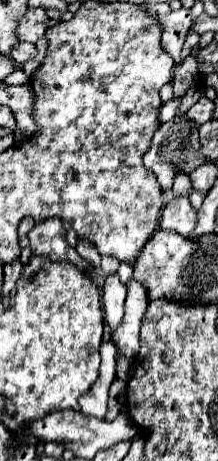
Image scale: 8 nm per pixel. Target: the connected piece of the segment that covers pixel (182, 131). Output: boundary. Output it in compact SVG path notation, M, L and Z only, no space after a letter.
M176 115L172 121L162 123L158 127L158 131L154 133L152 139L152 149L148 149L148 153L144 155L144 165L148 169L152 169L152 173L158 177L158 183L164 187L164 191L168 191L172 187L172 181L176 179L176 173L186 173L190 175L198 165L202 165L200 161L200 139L196 133L196 123L188 121L188 115Z

